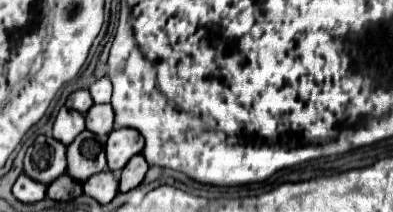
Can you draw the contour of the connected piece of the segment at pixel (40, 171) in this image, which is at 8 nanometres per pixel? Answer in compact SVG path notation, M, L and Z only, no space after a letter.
M38 135L24 157L24 173L46 185L64 175L66 165L66 145L46 135Z

